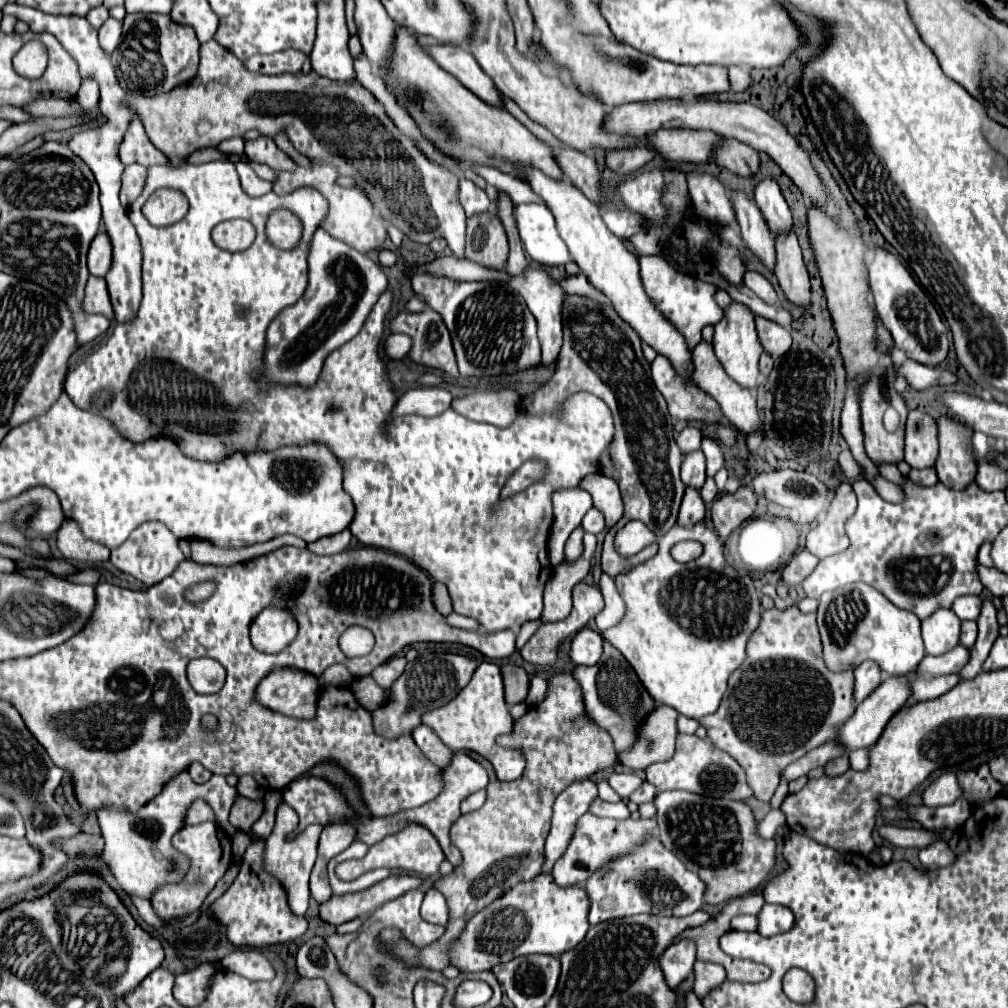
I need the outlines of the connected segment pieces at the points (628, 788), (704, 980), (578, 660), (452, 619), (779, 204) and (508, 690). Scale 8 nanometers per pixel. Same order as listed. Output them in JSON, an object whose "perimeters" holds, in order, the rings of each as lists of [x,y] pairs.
{"perimeters":[[[[613,772],[607,778],[607,782],[625,800],[631,796],[631,792],[635,792],[639,788],[639,784],[643,784],[643,780],[633,772]]],[[[695,962],[695,988],[693,992],[697,994],[699,1000],[703,1000],[713,988],[721,986],[725,982],[725,968],[713,962]]],[[[583,628],[571,642],[571,660],[575,664],[593,666],[603,656],[603,636],[591,628]]],[[[455,612],[447,616],[447,622],[451,626],[459,626],[463,630],[479,630],[481,628],[481,624],[475,618],[467,618],[467,616],[461,616],[461,614],[455,614]]],[[[767,176],[757,184],[755,202],[759,204],[759,210],[763,212],[773,234],[775,228],[787,228],[787,224],[791,224],[791,210],[773,178]]],[[[505,664],[503,666],[503,682],[505,682],[505,700],[509,706],[521,704],[527,700],[531,676],[523,668]]]]}

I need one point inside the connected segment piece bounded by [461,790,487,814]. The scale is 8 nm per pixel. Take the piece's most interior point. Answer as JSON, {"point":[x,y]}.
{"point":[474,802]}

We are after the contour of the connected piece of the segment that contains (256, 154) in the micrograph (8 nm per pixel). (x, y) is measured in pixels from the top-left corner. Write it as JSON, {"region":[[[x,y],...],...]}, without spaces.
{"region":[[[259,136],[257,140],[245,140],[245,154],[251,160],[257,160],[261,164],[271,166],[273,170],[287,170],[287,168],[295,168],[293,160],[281,152],[275,142],[267,136]]]}

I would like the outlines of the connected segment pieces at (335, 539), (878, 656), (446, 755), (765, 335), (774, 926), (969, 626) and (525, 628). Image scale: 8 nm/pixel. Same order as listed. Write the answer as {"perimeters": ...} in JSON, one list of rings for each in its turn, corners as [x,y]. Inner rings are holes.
{"perimeters":[[[[345,530],[345,532],[339,532],[339,534],[335,534],[335,536],[327,536],[327,538],[323,538],[323,540],[317,540],[317,542],[313,542],[313,544],[309,544],[309,550],[313,552],[313,554],[337,554],[337,552],[343,552],[343,550],[347,550],[347,546],[349,546],[349,542],[351,542],[351,532],[349,530]]],[[[849,584],[833,592],[825,592],[817,610],[817,626],[823,642],[823,660],[831,672],[847,672],[867,660],[873,660],[881,668],[883,676],[909,676],[915,674],[917,664],[925,656],[919,618],[913,612],[899,610],[885,596],[881,596],[881,592],[867,584]]],[[[419,724],[419,726],[413,730],[413,740],[415,740],[415,744],[419,746],[419,750],[421,750],[433,764],[437,764],[439,768],[447,768],[447,766],[451,764],[453,750],[447,748],[427,724]]],[[[755,316],[755,324],[757,324],[757,332],[759,332],[759,340],[763,344],[763,348],[773,356],[783,356],[783,352],[787,352],[787,348],[791,348],[791,332],[783,326],[779,326],[777,322],[771,322],[763,316]]],[[[765,904],[757,918],[759,918],[757,932],[761,936],[777,936],[777,934],[789,932],[795,926],[793,912],[785,906],[777,906],[777,904]]],[[[963,622],[961,624],[961,640],[959,644],[965,648],[971,648],[977,638],[977,622]]],[[[539,618],[539,620],[533,620],[533,622],[527,622],[527,624],[523,624],[521,626],[521,630],[519,630],[519,634],[517,634],[517,650],[521,650],[523,648],[523,644],[537,632],[537,628],[543,624],[543,620]]]]}

